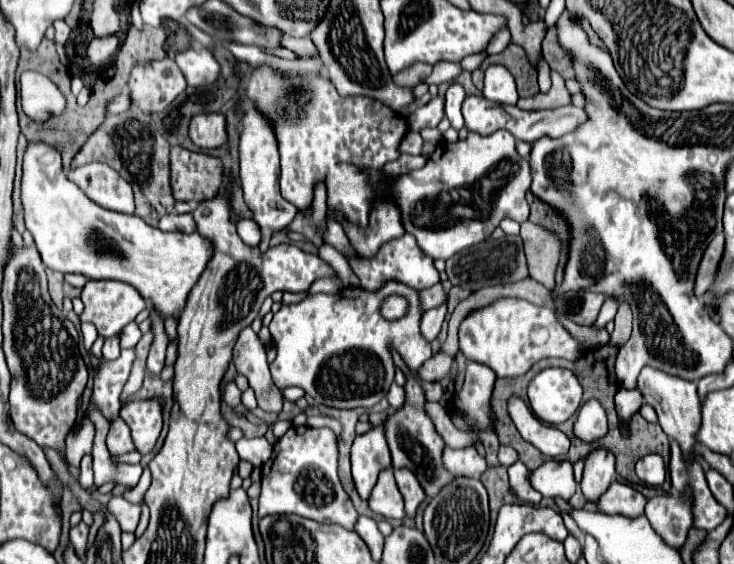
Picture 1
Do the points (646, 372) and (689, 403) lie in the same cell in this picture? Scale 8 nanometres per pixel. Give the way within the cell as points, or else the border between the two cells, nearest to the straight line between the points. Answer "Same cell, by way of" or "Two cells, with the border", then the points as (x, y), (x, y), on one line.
Same cell, by way of (687, 403)

